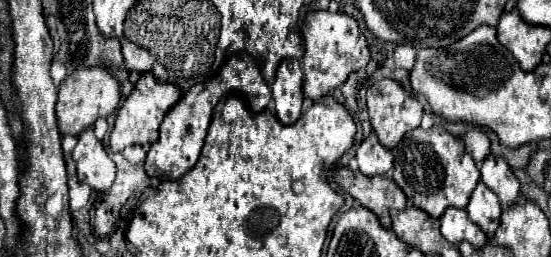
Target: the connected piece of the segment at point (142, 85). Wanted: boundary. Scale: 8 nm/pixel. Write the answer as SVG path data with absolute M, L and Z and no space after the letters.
M151 72L141 74L131 94L117 108L117 118L115 118L115 126L111 130L111 142L109 142L111 150L121 152L123 148L133 146L133 144L139 144L139 146L153 144L159 136L159 124L163 122L163 116L179 98L181 98L181 92L179 88L175 88L175 84L159 82Z

